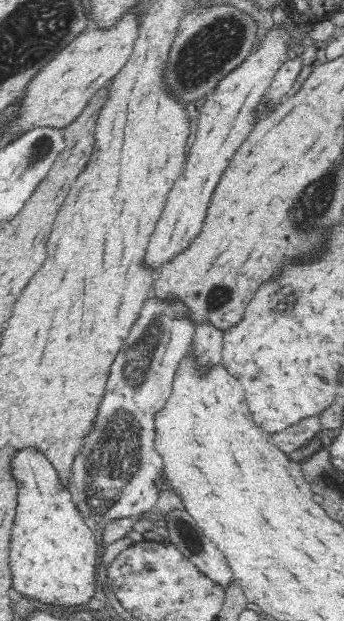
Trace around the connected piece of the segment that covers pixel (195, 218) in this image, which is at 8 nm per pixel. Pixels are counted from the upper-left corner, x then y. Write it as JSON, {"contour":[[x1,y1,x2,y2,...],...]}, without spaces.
{"contour":[[274,25,257,43,257,48,237,68,227,73,209,93,199,113,195,140,189,148,184,169,171,187,161,218,157,221,155,232,147,246,147,254,143,258,145,260,143,264,147,268,159,270,163,264,171,262,171,258,187,250,187,246,199,236,211,196,219,184,223,170,227,168,237,148,245,142,247,134,257,124,247,120,253,120,257,116,261,98,269,88,277,70,287,60,288,49,285,45,287,38,287,35]]}

